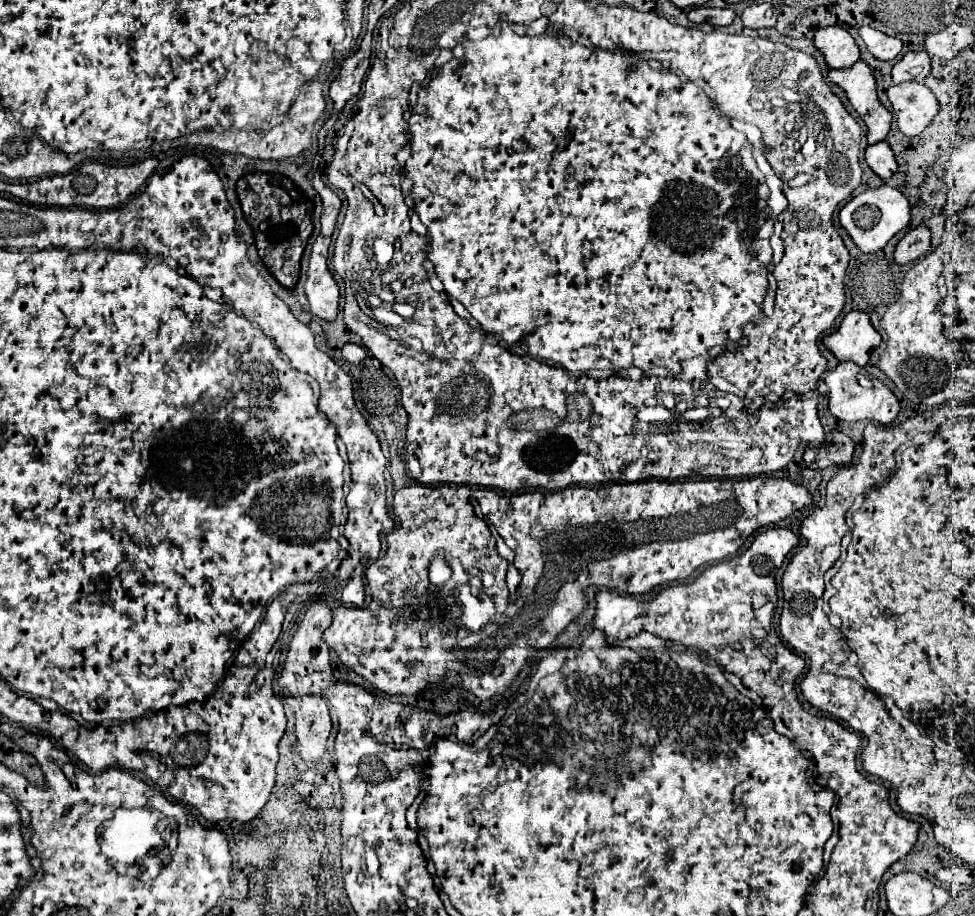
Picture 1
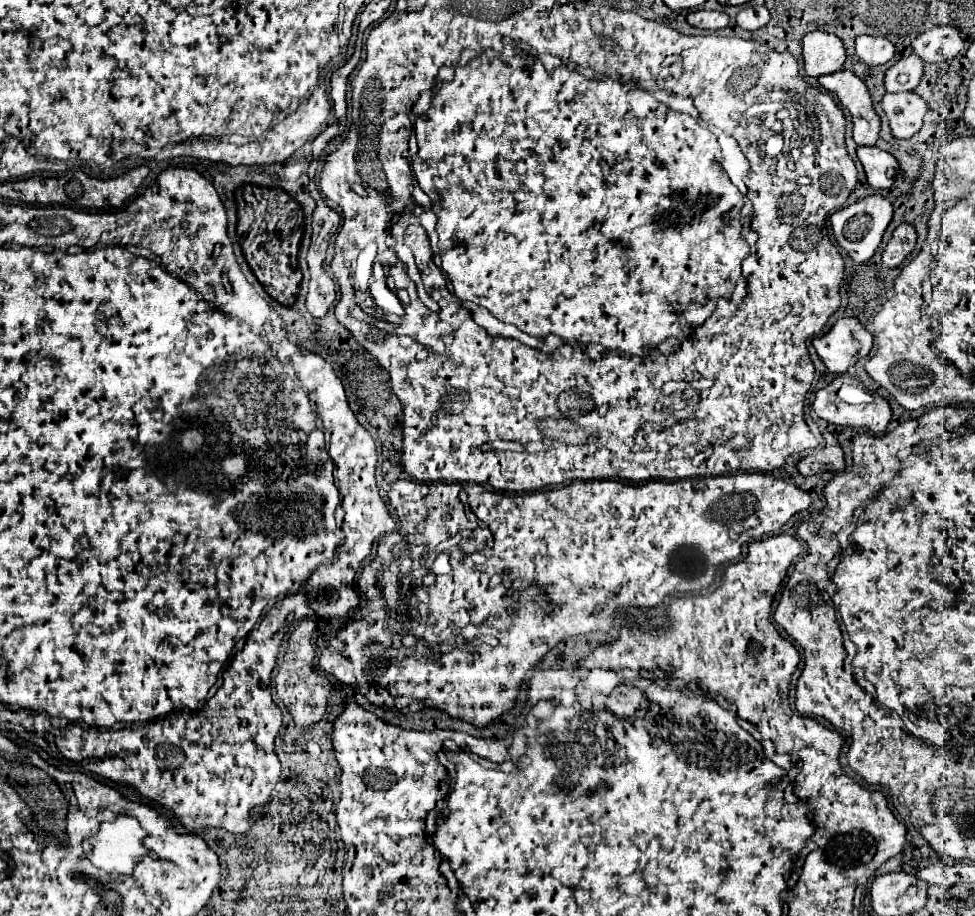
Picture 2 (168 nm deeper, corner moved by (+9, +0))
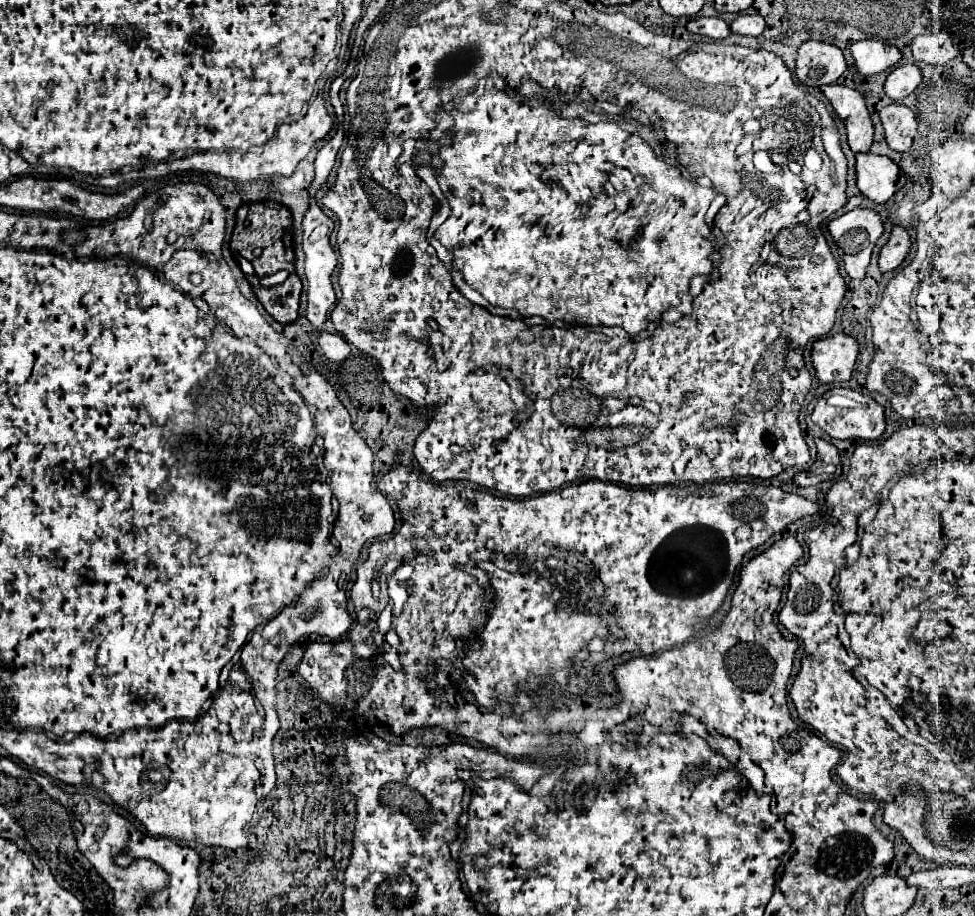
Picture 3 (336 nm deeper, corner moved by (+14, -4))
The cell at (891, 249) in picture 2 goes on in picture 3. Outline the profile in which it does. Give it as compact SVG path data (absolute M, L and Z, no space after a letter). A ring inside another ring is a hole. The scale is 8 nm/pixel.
M893 226L891 238L881 248L881 254L879 254L879 268L881 268L881 272L891 272L897 266L901 266L901 262L905 260L909 248L911 248L911 238L905 232L905 228Z

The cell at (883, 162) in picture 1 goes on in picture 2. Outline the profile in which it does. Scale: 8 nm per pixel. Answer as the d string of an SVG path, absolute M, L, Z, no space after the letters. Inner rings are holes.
M860 146L858 148L858 158L864 166L868 184L874 190L888 190L894 184L894 176L896 176L896 170L898 170L898 160L892 154L884 152L876 146Z

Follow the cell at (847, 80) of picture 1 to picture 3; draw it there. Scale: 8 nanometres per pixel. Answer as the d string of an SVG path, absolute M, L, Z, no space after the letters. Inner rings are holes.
M845 84L821 86L821 92L827 96L837 116L845 122L849 148L853 152L869 152L873 142L873 124L863 96Z

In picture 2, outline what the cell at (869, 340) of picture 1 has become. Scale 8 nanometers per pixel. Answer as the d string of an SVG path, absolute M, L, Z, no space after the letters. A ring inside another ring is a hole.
M840 318L828 334L814 338L812 346L824 366L834 374L844 374L872 348L872 334L856 318Z

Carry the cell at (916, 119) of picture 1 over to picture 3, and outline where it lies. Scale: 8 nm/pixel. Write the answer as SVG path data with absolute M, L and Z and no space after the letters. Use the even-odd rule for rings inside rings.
M889 104L881 108L879 116L885 128L885 140L889 148L897 152L909 150L913 136L917 134L917 118L913 110L905 104Z

